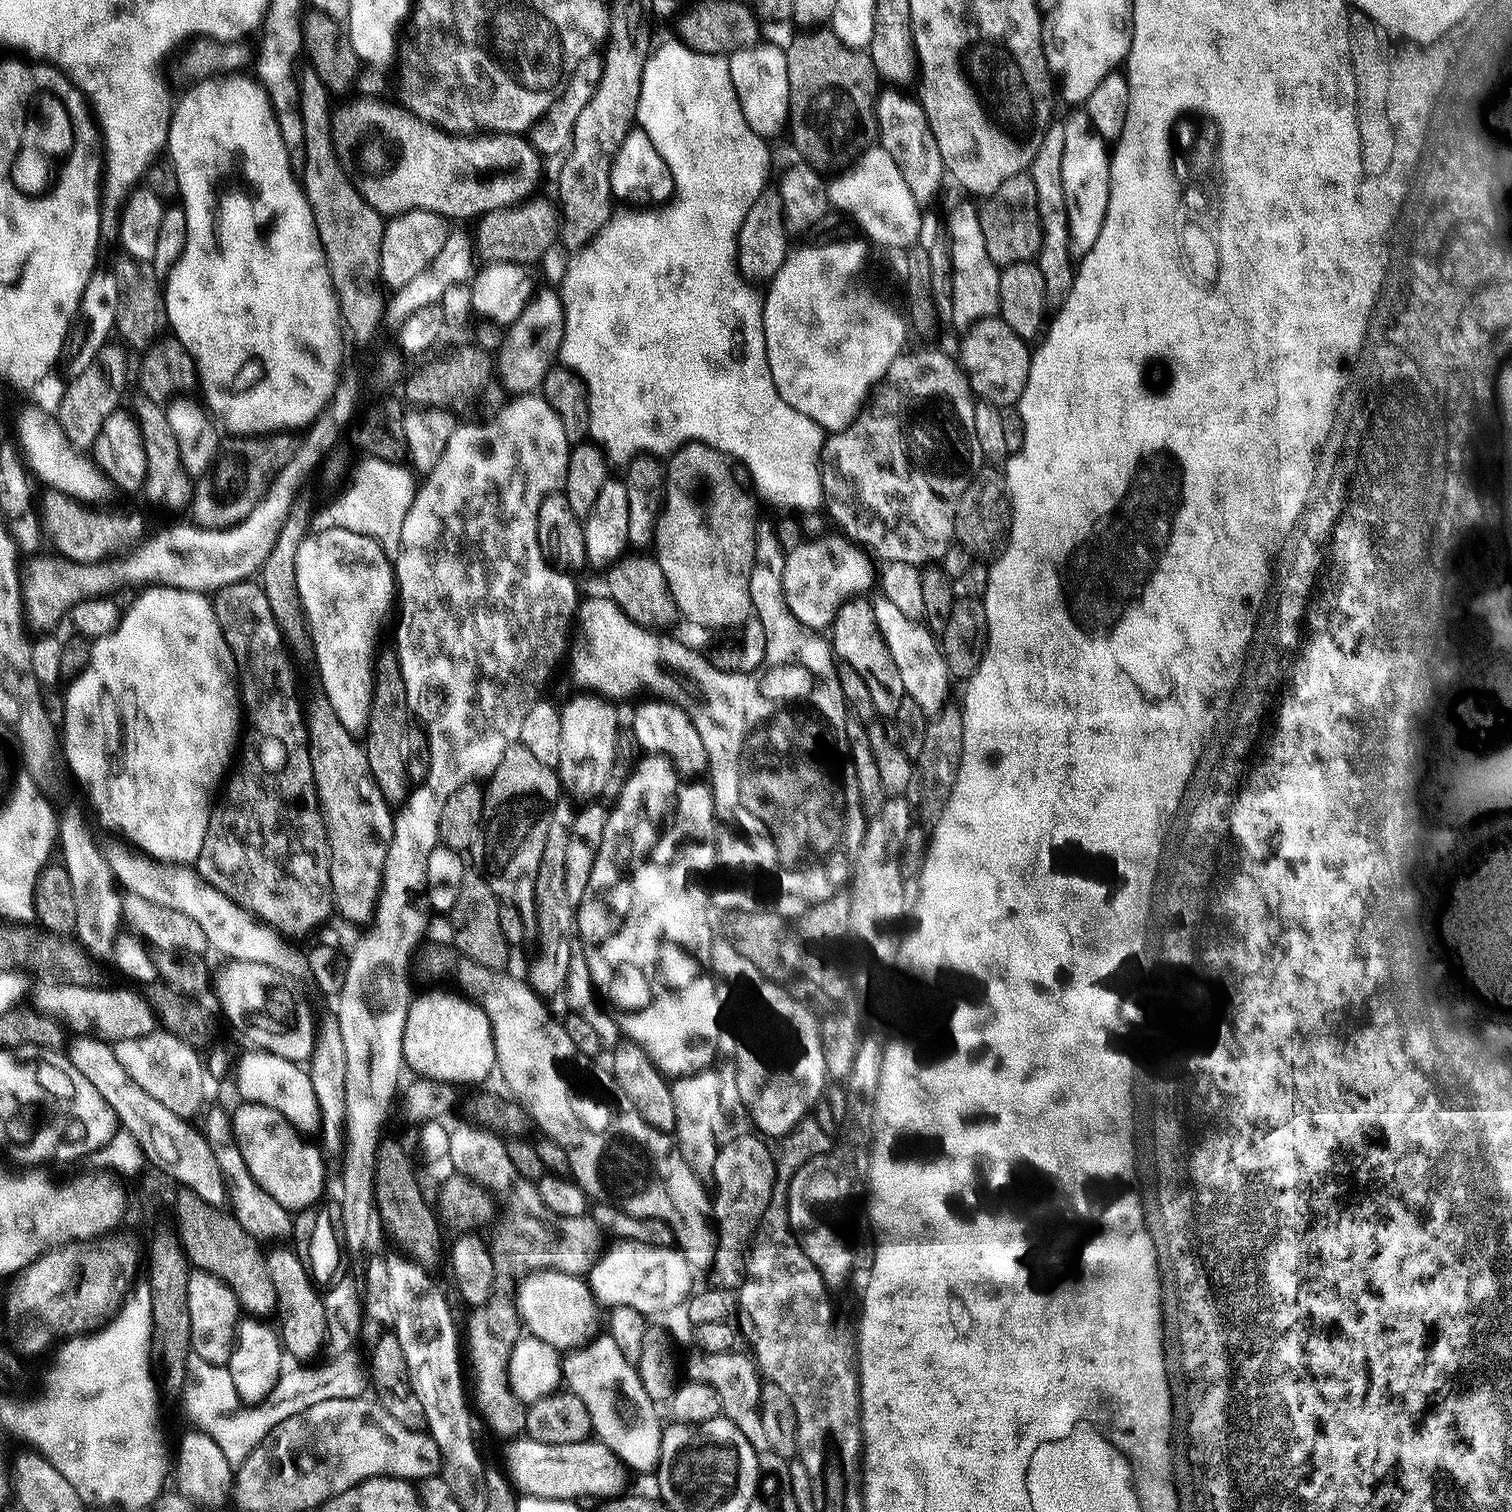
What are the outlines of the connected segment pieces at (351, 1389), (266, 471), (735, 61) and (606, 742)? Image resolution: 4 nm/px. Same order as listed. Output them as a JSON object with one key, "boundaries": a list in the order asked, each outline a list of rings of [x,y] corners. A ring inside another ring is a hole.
{"boundaries":[[[[350,1344],[335,1347],[331,1351],[332,1357],[320,1366],[304,1366],[303,1361],[296,1359],[294,1354],[281,1351],[280,1374],[271,1392],[263,1401],[244,1410],[246,1412],[240,1416],[237,1415],[234,1420],[236,1424],[235,1446],[237,1449],[236,1452],[232,1452],[232,1456],[227,1458],[229,1463],[232,1466],[241,1465],[249,1453],[265,1438],[265,1435],[286,1418],[297,1415],[314,1406],[314,1404],[320,1404],[326,1400],[361,1397],[367,1389],[368,1378],[363,1357],[360,1358],[353,1348],[354,1346]]],[[[261,434],[255,438],[232,438],[229,452],[225,456],[224,453],[217,455],[211,468],[195,481],[191,519],[199,527],[219,530],[233,528],[247,519],[267,495],[270,481],[296,451],[297,441],[290,437],[288,434]]],[[[757,42],[752,48],[743,48],[728,56],[730,78],[742,106],[742,114],[759,136],[771,138],[785,131],[788,123],[790,78],[786,74],[786,51],[776,44]]],[[[572,700],[568,705],[563,705],[560,714],[562,742],[556,763],[558,784],[563,791],[565,788],[570,795],[584,800],[580,802],[592,802],[601,795],[606,778],[610,777],[610,768],[615,756],[618,729],[616,712],[612,708],[607,708],[612,707],[607,703],[592,700]]]]}

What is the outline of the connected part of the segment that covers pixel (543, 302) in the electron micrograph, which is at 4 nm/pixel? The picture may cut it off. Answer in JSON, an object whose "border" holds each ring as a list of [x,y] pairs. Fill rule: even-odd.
{"border":[[[555,291],[533,295],[521,310],[520,316],[507,325],[504,345],[500,353],[494,356],[494,372],[498,383],[505,393],[513,397],[535,393],[541,387],[547,372],[551,370],[560,350],[563,336],[564,308]]]}

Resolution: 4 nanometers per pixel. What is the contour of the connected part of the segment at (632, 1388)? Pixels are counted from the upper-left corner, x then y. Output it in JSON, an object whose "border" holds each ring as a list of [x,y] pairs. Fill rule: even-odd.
{"border":[[[607,1334],[597,1335],[592,1343],[569,1351],[562,1361],[567,1391],[586,1402],[595,1439],[609,1447],[633,1473],[655,1473],[660,1465],[664,1433],[656,1413],[658,1404],[646,1394],[636,1365],[622,1358],[622,1350],[614,1346],[614,1338]]]}

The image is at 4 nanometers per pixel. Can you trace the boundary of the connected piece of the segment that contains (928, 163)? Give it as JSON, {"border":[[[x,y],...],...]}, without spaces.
{"border":[[[881,91],[876,97],[876,126],[878,129],[879,147],[885,148],[894,158],[897,169],[902,170],[902,178],[906,178],[906,186],[910,186],[910,194],[914,194],[914,202],[927,206],[940,192],[946,181],[942,154],[938,150],[938,142],[928,125],[928,116],[919,103],[911,104],[899,96],[899,91]]]}

